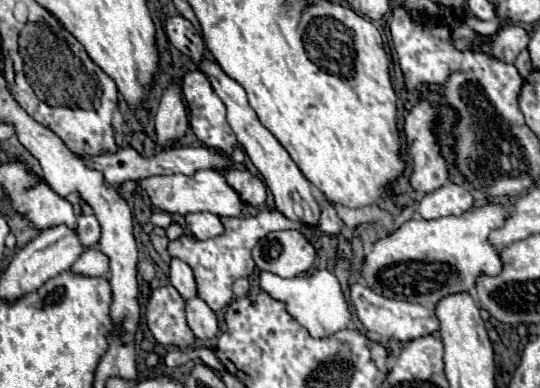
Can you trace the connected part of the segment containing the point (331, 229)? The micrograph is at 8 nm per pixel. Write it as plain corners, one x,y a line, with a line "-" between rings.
333,205
323,207
323,211
321,211
321,219
319,219
319,223
317,223
317,229
323,231
323,233
339,233
341,225
343,225
343,223
341,223
341,219
335,215

